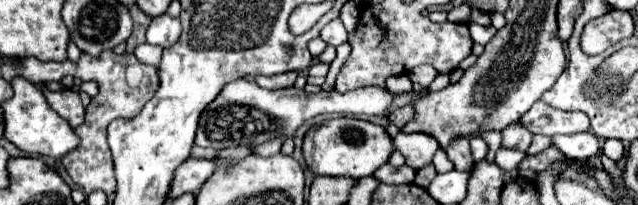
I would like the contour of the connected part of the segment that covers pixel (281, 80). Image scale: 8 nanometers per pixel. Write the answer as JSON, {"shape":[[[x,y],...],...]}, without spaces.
{"shape":[[[284,72],[276,76],[256,76],[256,84],[262,88],[288,88],[298,78],[298,72]]]}

